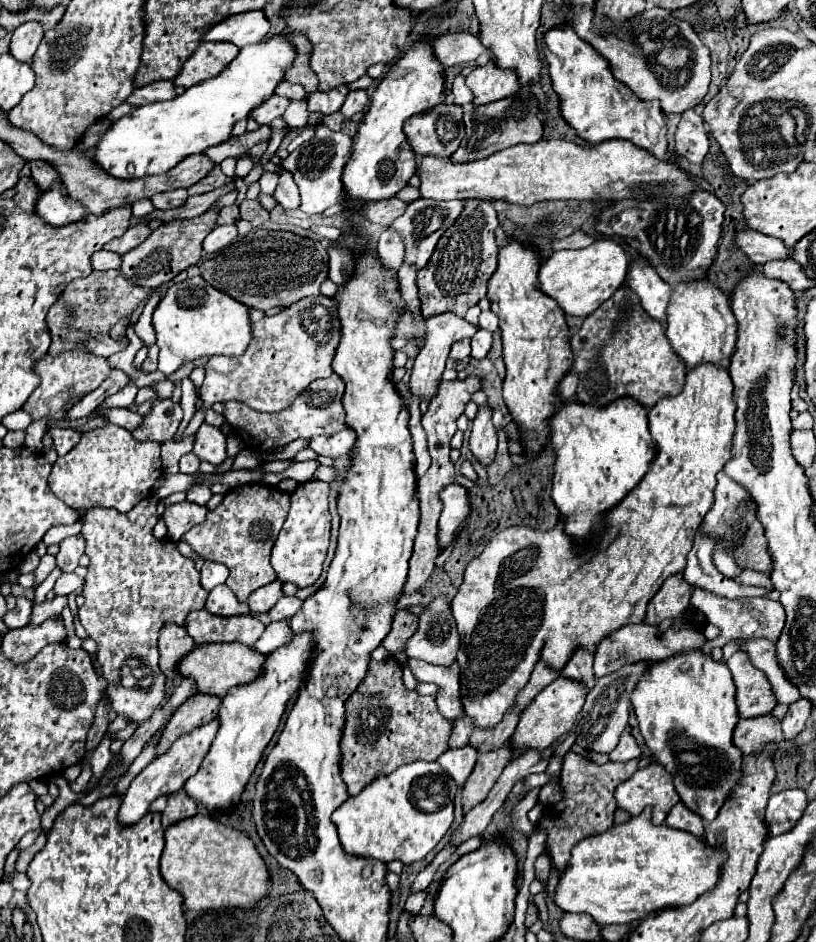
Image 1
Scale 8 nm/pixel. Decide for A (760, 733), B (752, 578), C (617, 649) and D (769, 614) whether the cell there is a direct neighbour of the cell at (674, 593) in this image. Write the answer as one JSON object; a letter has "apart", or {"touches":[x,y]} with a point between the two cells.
{"A":"apart","B":"apart","C":{"touches":[649,624]},"D":{"touches":[689,596]}}

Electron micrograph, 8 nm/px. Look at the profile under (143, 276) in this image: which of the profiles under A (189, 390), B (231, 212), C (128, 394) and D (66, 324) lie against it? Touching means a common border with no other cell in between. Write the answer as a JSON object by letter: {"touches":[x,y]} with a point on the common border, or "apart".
{"A":"apart","B":{"touches":[218,217]},"C":"apart","D":{"touches":[139,284]}}

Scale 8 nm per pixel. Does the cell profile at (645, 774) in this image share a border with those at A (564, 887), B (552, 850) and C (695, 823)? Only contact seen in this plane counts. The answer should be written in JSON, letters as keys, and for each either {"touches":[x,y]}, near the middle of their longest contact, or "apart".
{"A":{"touches":[649,817]},"B":{"touches":[618,785]},"C":{"touches":[669,810]}}

